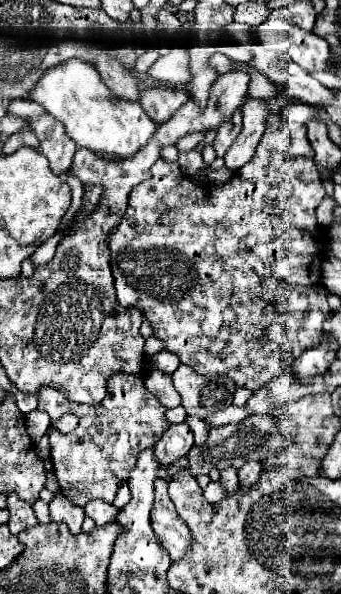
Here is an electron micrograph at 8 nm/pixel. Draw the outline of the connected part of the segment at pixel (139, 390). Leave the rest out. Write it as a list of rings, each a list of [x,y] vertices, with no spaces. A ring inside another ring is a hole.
[[[119,373],[113,381],[109,381],[107,397],[101,403],[101,409],[69,403],[61,391],[45,387],[39,391],[39,411],[45,411],[51,421],[57,421],[65,413],[79,417],[75,431],[61,433],[53,429],[49,433],[51,461],[61,493],[79,507],[85,507],[93,499],[113,503],[119,485],[129,479],[129,473],[137,463],[137,455],[143,449],[153,447],[169,427],[165,421],[167,409],[147,391],[145,379],[127,373]]]

